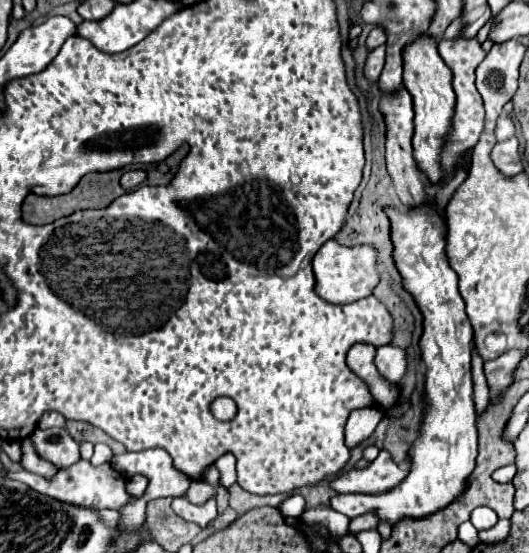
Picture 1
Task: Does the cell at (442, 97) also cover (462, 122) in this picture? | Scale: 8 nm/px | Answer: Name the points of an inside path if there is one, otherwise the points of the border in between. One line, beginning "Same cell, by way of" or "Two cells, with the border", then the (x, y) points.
Two cells, with the border (442, 173), (440, 168), (442, 140), (450, 129), (456, 95), (452, 86), (452, 71), (441, 59), (438, 52), (438, 43)

